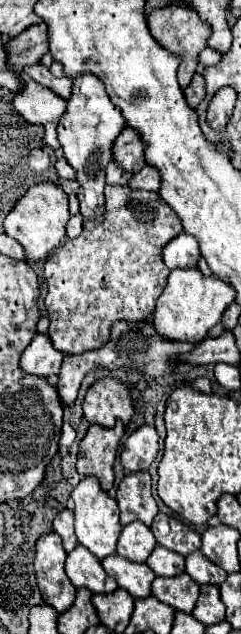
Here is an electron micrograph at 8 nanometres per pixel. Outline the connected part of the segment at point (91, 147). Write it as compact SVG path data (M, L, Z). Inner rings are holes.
M81 73L73 79L73 91L67 101L67 111L59 121L59 143L65 151L65 159L69 165L77 171L77 181L81 183L79 191L79 205L83 219L101 219L103 215L103 187L105 187L105 167L113 161L113 141L125 127L125 117L121 115L121 109L111 103L105 85L101 79L93 73ZM99 153L99 157L93 159L91 155Z

